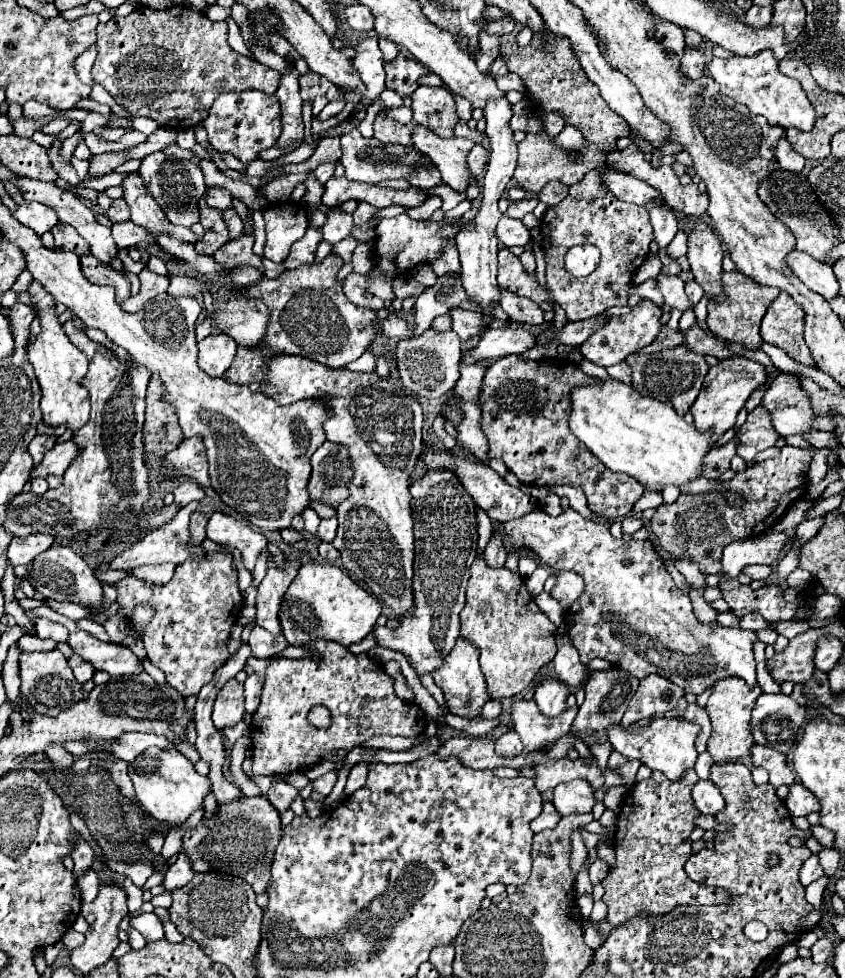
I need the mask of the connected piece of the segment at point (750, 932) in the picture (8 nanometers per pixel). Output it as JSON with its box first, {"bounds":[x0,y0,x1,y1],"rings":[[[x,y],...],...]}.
{"bounds":[745,920,769,940],"rings":[[[753,920],[753,922],[749,922],[749,924],[745,926],[745,936],[747,936],[749,940],[765,940],[767,934],[769,934],[769,930],[767,930],[767,926],[765,926],[763,922]]]}

